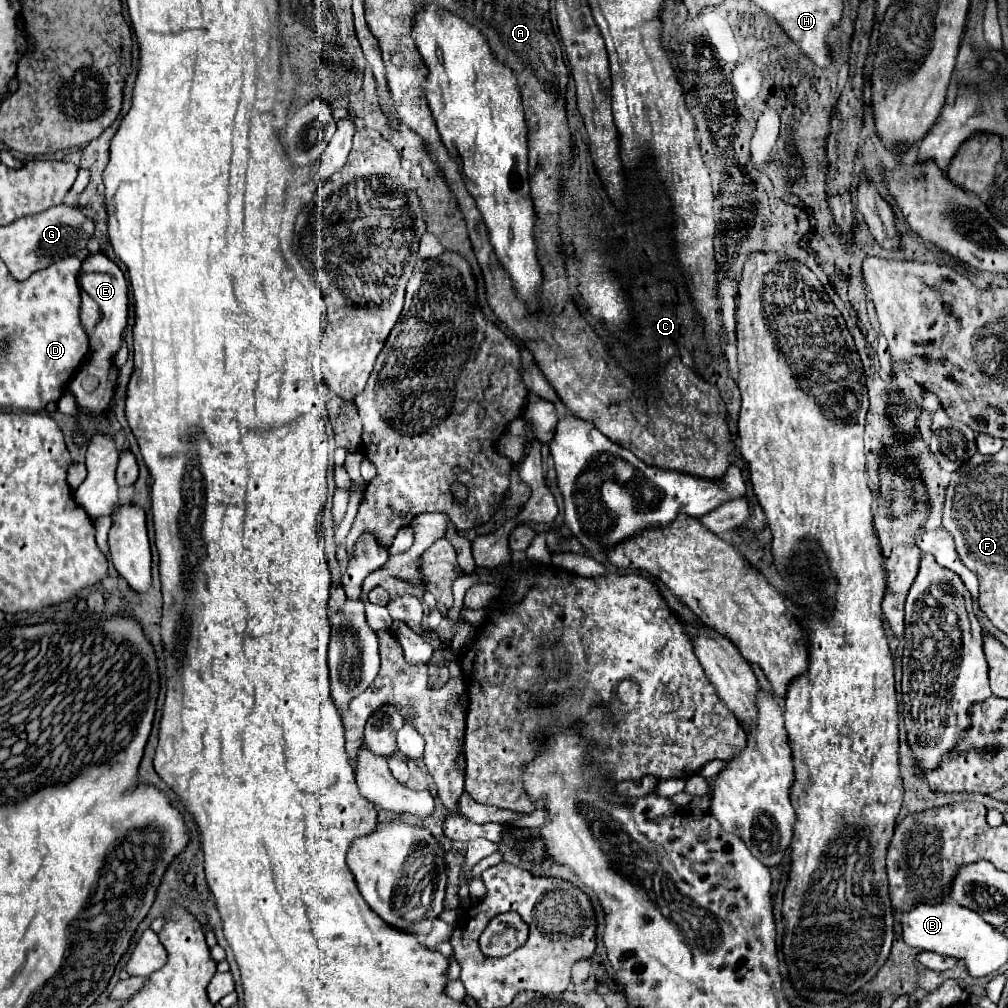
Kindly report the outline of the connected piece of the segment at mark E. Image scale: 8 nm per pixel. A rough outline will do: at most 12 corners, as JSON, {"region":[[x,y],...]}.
{"region":[[102,252],[80,270],[90,352],[70,382],[80,410],[114,400],[128,286]]}

